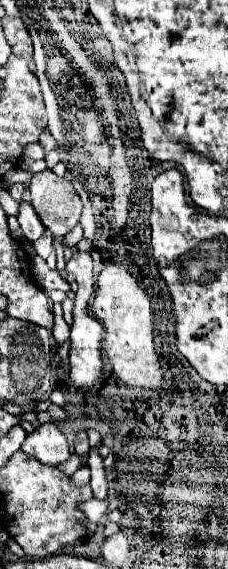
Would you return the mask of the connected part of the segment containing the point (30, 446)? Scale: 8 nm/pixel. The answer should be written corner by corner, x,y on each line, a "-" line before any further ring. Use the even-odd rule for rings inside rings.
39,424
23,442
21,450
25,454
35,454
45,466
57,468
69,456
69,442
55,424

